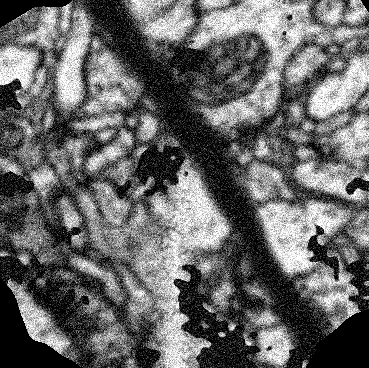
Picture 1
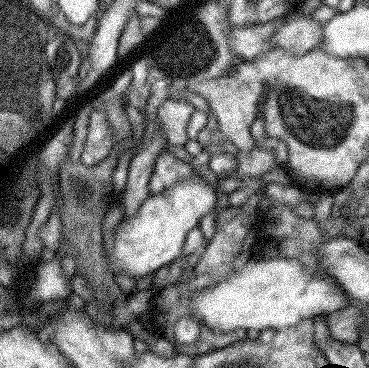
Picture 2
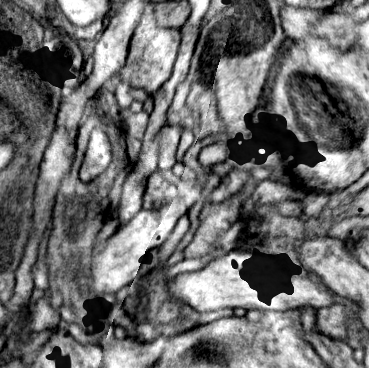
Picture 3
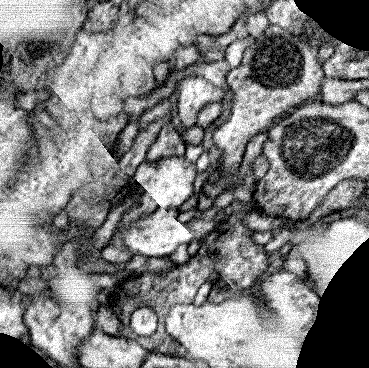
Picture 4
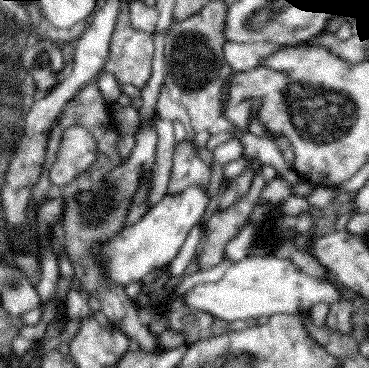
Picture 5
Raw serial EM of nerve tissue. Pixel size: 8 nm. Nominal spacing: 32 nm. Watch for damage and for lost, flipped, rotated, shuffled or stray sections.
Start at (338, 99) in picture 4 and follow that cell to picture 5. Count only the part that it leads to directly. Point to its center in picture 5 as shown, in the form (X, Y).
(242, 57)

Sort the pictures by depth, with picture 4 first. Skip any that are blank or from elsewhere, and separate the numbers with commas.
4, 1, 2, 3, 5

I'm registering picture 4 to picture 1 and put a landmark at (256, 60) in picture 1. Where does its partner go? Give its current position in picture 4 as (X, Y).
(336, 157)

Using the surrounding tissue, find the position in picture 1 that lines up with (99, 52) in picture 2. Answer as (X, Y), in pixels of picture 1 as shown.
(60, 101)

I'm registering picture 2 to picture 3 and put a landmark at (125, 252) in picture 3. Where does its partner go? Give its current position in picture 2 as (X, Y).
(138, 243)

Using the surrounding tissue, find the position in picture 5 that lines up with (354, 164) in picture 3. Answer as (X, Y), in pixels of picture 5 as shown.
(346, 158)

